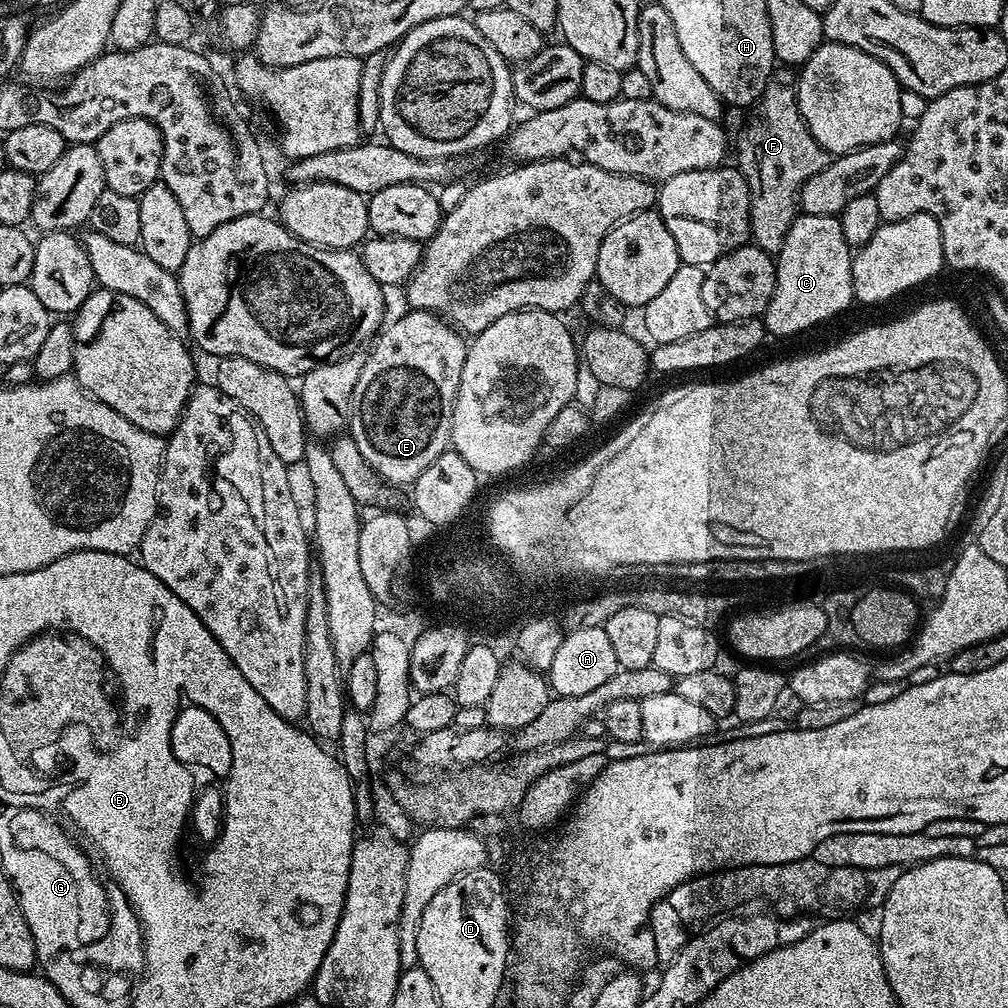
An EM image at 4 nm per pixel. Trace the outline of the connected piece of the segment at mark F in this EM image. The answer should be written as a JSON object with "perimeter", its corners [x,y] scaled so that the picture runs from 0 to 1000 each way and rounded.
{"perimeter":[[[778,71],[769,72],[742,113],[734,136],[729,136],[728,151],[734,154],[732,166],[742,182],[744,238],[756,248],[773,252],[784,224],[790,219],[796,185],[812,169],[819,169],[823,153],[804,133],[790,104],[790,84]]]}

